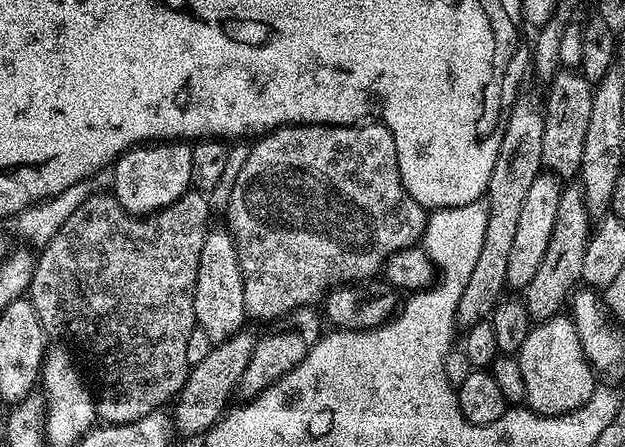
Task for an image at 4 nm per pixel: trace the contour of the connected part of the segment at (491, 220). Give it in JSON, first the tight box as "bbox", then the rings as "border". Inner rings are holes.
{"bbox":[455,90,543,330],"border":[[[527,90],[520,91],[503,125],[503,137],[501,146],[497,150],[497,162],[493,162],[493,174],[489,178],[485,197],[487,205],[485,242],[481,242],[481,255],[473,265],[473,274],[469,274],[469,283],[461,293],[461,302],[457,302],[455,323],[460,329],[466,330],[469,326],[488,319],[507,288],[505,273],[509,266],[509,253],[513,237],[516,235],[521,206],[524,205],[529,186],[543,168],[542,133],[543,113],[540,97],[538,100],[537,97],[530,96]]]}

